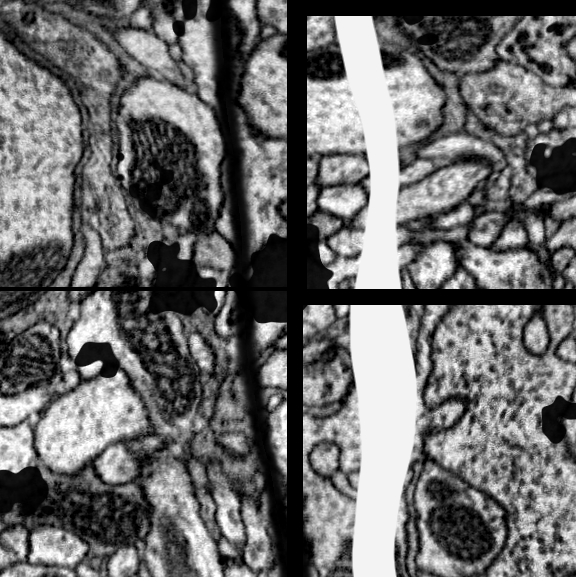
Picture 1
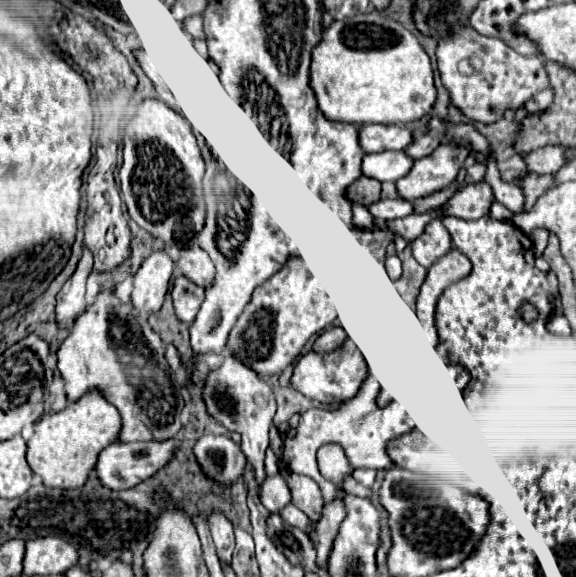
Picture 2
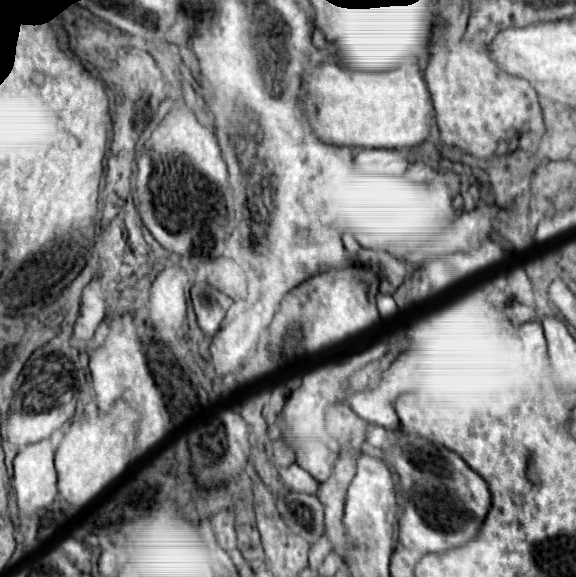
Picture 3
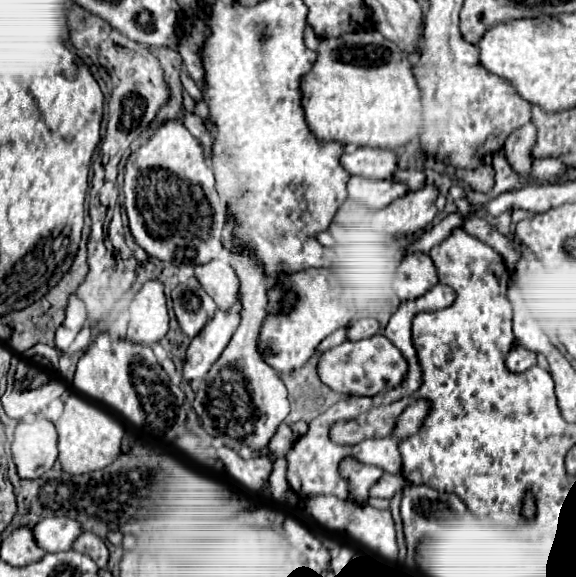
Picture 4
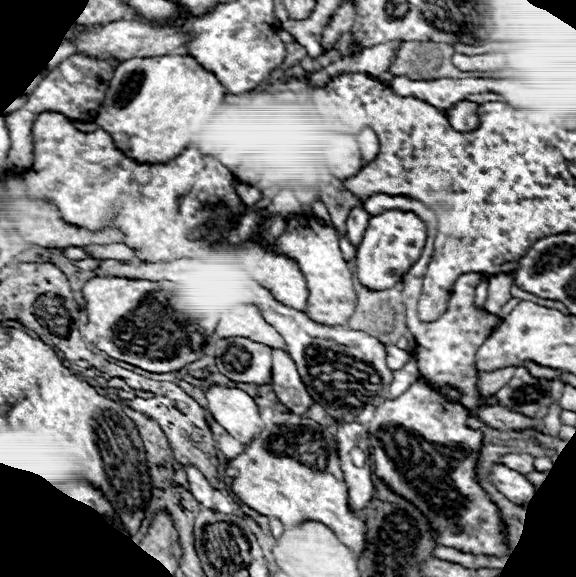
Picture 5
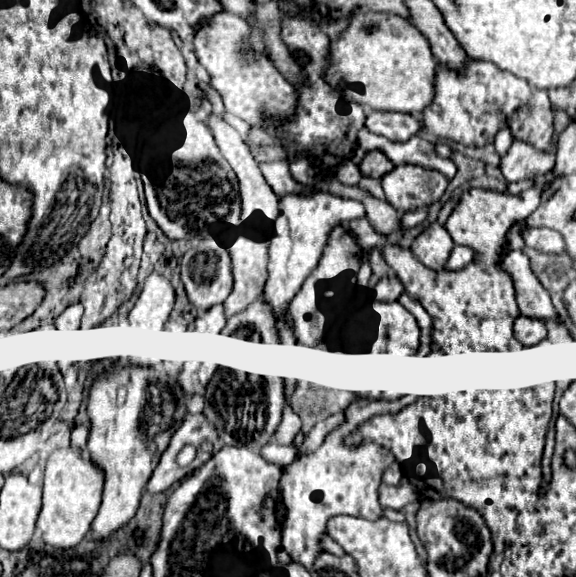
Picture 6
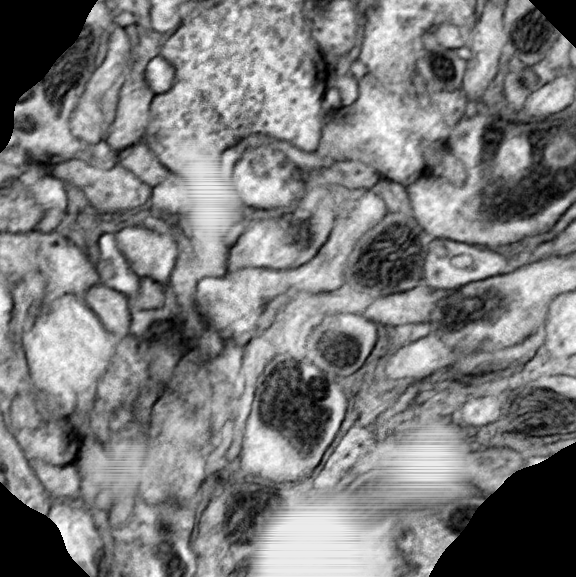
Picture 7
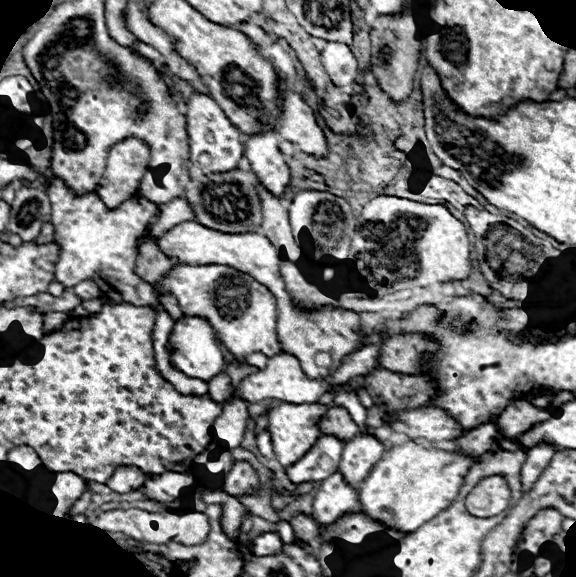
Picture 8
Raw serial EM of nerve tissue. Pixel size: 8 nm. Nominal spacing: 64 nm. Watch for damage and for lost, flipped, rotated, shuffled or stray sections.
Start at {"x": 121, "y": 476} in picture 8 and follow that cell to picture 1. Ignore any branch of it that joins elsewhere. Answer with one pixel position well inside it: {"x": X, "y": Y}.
{"x": 568, "y": 351}

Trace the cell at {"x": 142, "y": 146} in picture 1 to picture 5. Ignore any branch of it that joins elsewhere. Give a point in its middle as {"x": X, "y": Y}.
{"x": 160, "y": 327}

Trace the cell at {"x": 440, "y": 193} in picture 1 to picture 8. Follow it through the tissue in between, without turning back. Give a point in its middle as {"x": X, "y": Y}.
{"x": 293, "y": 428}

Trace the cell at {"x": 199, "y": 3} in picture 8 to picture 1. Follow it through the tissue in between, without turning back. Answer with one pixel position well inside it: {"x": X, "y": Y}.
{"x": 76, "y": 428}

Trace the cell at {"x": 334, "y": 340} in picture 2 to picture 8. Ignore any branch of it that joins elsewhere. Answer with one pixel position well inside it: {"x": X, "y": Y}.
{"x": 219, "y": 389}

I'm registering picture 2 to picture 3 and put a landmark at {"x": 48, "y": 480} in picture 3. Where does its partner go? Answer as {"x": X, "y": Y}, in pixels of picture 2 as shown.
{"x": 22, "y": 474}

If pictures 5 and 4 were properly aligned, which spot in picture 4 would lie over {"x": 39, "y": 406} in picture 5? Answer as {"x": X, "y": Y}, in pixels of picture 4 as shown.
{"x": 47, "y": 156}

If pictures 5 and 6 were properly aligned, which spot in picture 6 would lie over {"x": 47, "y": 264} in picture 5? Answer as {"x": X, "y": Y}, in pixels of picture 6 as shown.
{"x": 179, "y": 60}

